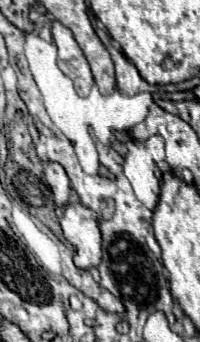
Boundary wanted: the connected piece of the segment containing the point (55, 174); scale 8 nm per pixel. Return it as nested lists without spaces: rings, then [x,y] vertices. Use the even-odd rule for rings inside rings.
[[[46,163],[44,167],[44,175],[46,175],[46,183],[54,193],[54,203],[58,207],[66,207],[70,201],[70,179],[64,171],[62,165],[58,163]]]

